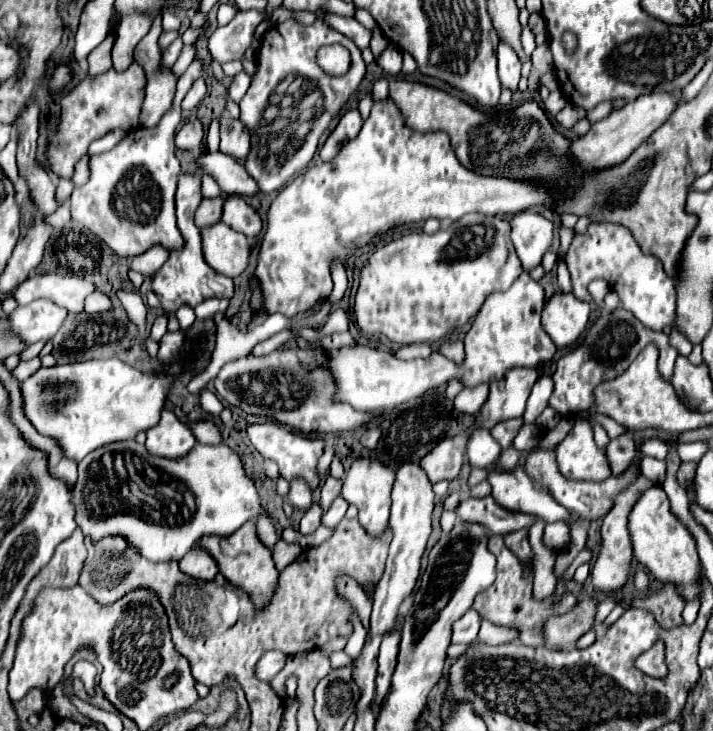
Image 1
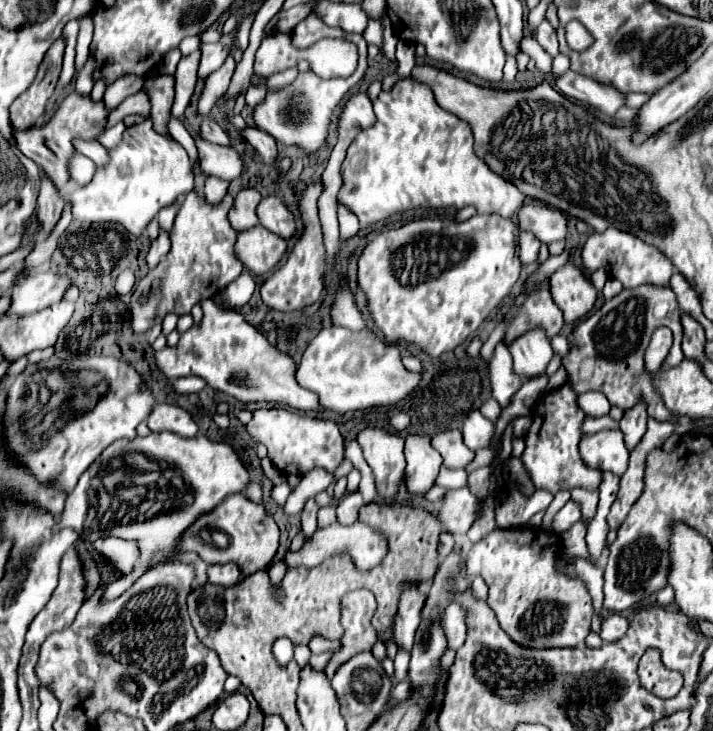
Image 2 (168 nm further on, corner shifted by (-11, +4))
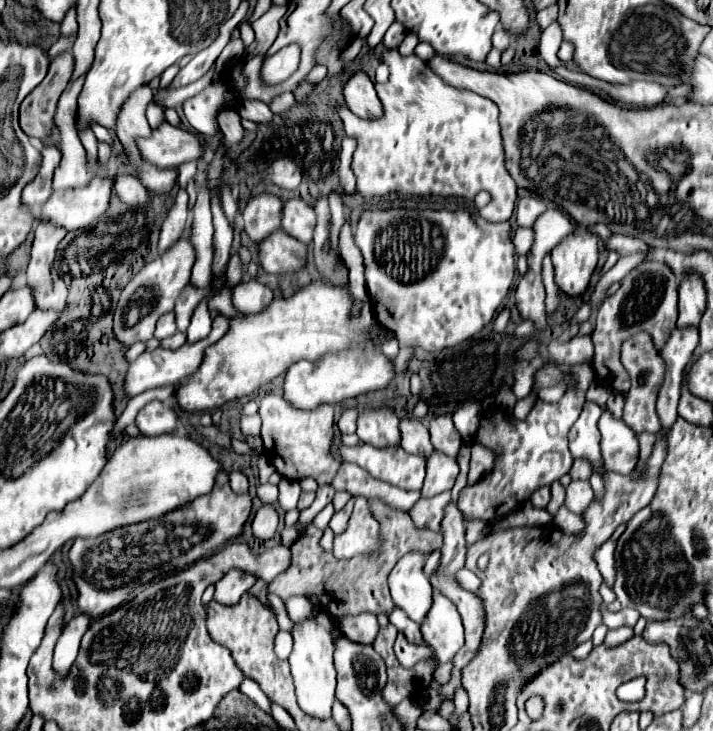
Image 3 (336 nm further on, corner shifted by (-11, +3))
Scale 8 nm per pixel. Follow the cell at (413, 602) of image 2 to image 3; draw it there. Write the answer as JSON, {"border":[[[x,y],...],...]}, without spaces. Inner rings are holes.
{"border":[[[407,553],[389,575],[393,603],[415,623],[421,623],[431,609],[431,583],[423,573],[425,553]]]}

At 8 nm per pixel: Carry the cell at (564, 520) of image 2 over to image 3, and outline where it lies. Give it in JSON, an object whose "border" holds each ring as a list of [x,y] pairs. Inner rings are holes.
{"border":[[[571,481],[567,487],[567,499],[565,499],[565,507],[577,515],[583,513],[583,509],[587,509],[587,505],[593,499],[593,489],[589,485],[589,481]]]}

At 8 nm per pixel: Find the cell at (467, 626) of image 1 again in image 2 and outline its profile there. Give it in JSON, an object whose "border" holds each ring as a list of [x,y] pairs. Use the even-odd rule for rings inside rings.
{"border":[[[459,602],[449,604],[447,612],[443,614],[443,628],[449,640],[449,648],[459,650],[467,638],[467,610]]]}

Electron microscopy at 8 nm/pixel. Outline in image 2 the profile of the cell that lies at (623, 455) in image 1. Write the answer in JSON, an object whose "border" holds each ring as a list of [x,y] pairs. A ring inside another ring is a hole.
{"border":[[[637,404],[635,408],[627,410],[623,420],[619,422],[621,432],[625,434],[625,444],[627,450],[631,452],[631,448],[635,448],[635,444],[639,444],[639,440],[643,438],[643,432],[647,430],[647,410],[643,404]]]}

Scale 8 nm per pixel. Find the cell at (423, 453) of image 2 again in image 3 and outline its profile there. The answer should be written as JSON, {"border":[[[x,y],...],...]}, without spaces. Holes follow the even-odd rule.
{"border":[[[403,417],[401,419],[401,447],[407,453],[429,457],[433,453],[429,429],[415,417]]]}

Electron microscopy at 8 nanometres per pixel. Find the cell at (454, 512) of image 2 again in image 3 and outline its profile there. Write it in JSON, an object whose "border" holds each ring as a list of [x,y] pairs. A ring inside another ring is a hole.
{"border":[[[449,491],[429,497],[429,499],[421,497],[417,501],[417,505],[413,505],[409,509],[409,515],[415,521],[415,525],[419,525],[423,529],[431,529],[431,531],[441,531],[443,509],[447,503],[449,503]]]}

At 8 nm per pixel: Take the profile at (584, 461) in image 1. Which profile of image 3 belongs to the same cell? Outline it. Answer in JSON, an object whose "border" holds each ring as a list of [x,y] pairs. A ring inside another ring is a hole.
{"border":[[[603,407],[603,415],[599,419],[599,431],[605,469],[629,475],[639,459],[639,441],[635,431],[625,425],[623,419],[615,419],[607,407]]]}

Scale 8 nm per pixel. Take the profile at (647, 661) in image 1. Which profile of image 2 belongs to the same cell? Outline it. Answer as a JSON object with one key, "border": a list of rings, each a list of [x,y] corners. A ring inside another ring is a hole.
{"border":[[[655,648],[647,650],[639,660],[639,680],[659,698],[673,698],[683,686],[683,676],[679,672],[667,670],[661,662],[659,650]]]}

